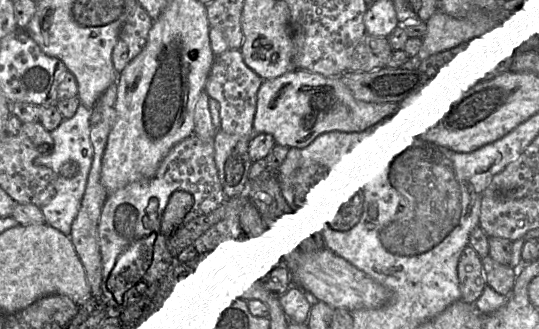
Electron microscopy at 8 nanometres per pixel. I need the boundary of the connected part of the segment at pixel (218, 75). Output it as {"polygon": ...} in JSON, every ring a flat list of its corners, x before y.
{"polygon":[[228,49,215,57,208,76,205,92,220,104,222,132,252,141,259,134,254,130,254,119,258,107,259,91,265,80,249,67,240,49]]}

